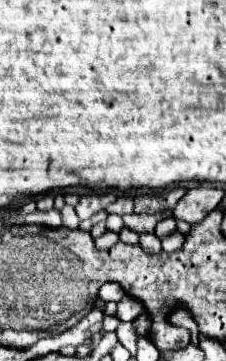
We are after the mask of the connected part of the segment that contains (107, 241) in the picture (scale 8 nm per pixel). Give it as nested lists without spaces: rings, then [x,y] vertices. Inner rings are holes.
[[[106,231],[104,235],[100,237],[100,239],[95,239],[95,245],[98,249],[108,249],[108,247],[112,247],[114,243],[118,243],[119,241],[119,234]]]

